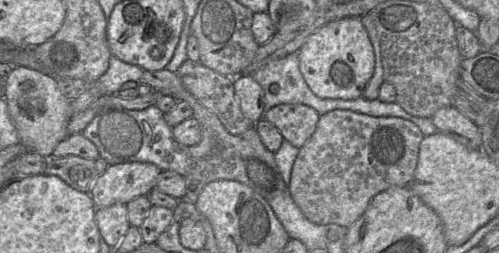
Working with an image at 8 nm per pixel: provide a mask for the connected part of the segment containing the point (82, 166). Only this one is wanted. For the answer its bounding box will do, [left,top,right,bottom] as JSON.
[44,155,109,193]

